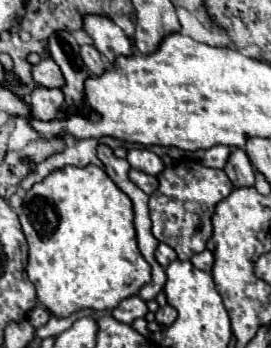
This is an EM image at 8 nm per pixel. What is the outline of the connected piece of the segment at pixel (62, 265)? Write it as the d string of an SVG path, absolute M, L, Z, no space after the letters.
M64 166L50 172L26 192L20 224L30 248L26 274L34 284L42 306L58 318L66 318L82 308L112 310L124 298L138 294L140 286L150 278L150 264L142 258L136 244L132 202L100 166Z

